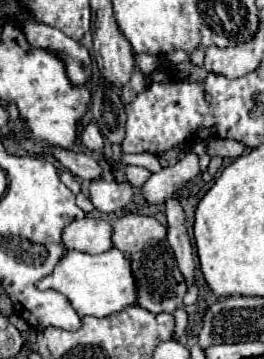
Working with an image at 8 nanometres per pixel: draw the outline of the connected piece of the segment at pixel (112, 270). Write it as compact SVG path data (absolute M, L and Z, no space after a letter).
M116 248L96 254L96 256L84 254L78 250L68 250L68 254L64 254L64 258L60 258L60 262L56 264L56 270L52 270L52 274L48 274L48 278L42 278L38 282L38 288L40 290L50 288L50 290L64 294L80 318L110 316L136 302L136 298L134 298L136 286L134 286L130 262Z

